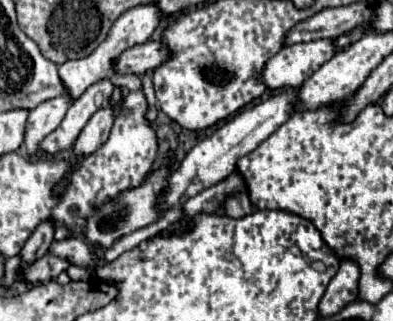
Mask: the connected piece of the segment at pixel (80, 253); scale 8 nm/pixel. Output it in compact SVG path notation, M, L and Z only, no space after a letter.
M65 238L65 240L55 240L49 248L49 254L65 258L77 266L89 266L95 262L95 256L89 250L89 244L83 238Z

